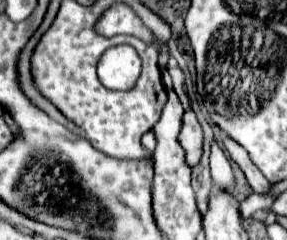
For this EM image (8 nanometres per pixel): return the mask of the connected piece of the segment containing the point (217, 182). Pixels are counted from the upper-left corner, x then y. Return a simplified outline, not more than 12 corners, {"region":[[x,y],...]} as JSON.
{"region":[[211,143],[213,187],[229,189],[233,171],[227,155]]}

